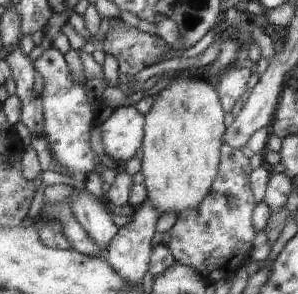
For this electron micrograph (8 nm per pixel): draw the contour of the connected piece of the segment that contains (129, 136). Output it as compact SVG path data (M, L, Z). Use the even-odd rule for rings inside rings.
M135 106L119 108L101 126L103 146L112 159L129 161L137 156L146 138L146 114Z

